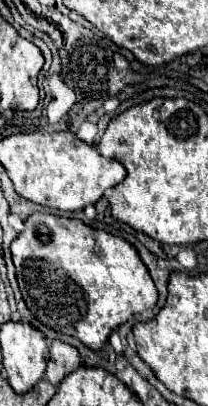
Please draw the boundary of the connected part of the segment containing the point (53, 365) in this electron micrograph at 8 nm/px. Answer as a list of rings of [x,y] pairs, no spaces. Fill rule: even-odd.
[[[52,341],[50,343],[50,361],[46,369],[46,379],[54,385],[58,385],[66,375],[76,371],[82,365],[80,353],[76,347],[62,343],[62,341]]]

